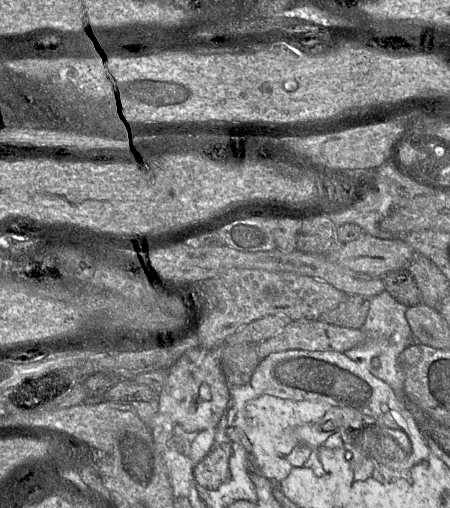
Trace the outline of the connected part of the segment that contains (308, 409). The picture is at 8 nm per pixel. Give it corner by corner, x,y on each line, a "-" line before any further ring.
272,395
250,400
245,409
245,434
252,444
253,461
258,471
273,483
279,483
293,467
302,467
314,448
298,441
295,428
318,421
331,407
324,401
296,401

